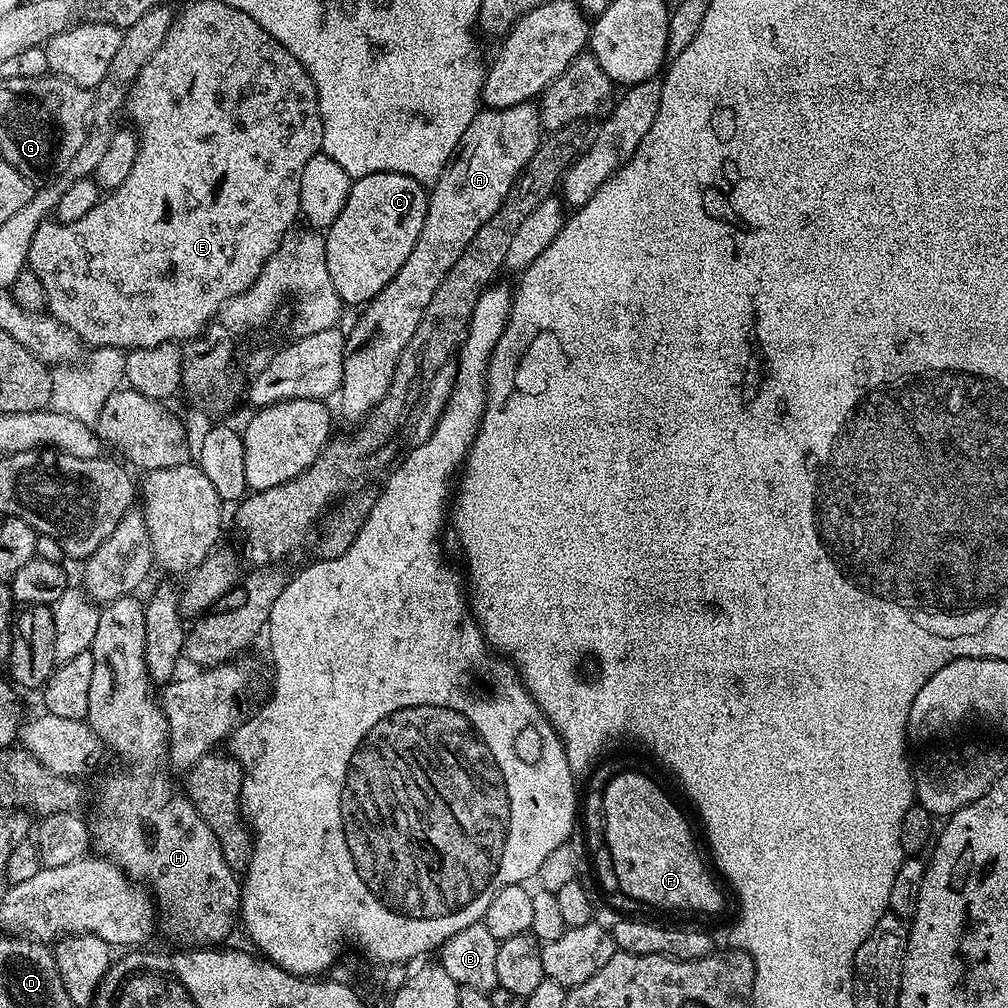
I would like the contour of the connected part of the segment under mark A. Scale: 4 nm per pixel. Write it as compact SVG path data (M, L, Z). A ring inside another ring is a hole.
M535 103L519 104L518 106L506 106L505 108L489 108L476 113L474 122L466 126L466 134L462 134L462 142L454 150L454 154L448 160L448 165L442 170L436 183L431 185L428 192L428 209L422 226L422 234L418 234L418 242L414 242L414 250L410 250L410 258L402 262L402 270L394 274L394 278L380 293L363 305L360 317L356 325L346 336L344 346L344 369L342 370L342 382L338 393L340 400L340 416L346 423L355 425L371 416L372 411L383 403L384 395L392 384L392 378L396 373L396 365L405 348L408 347L414 330L418 330L418 322L422 322L422 314L426 306L430 306L430 298L434 298L434 290L442 286L442 278L450 274L450 266L462 258L462 250L494 218L498 206L510 194L510 186L520 177L521 170L534 158L542 143L542 127L540 123L540 109Z

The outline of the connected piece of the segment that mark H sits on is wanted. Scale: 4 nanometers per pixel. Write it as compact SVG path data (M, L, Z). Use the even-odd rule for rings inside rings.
M135 595L130 596L123 596L122 598L118 598L114 602L110 602L109 604L103 605L103 607L100 608L100 617L98 618L98 631L94 634L94 642L91 646L91 653L92 657L94 658L94 675L92 677L92 681L90 682L90 706L88 707L88 715L86 717L86 723L91 726L91 728L94 730L94 734L96 737L100 740L101 745L105 749L109 748L110 751L113 752L114 755L117 756L120 760L128 760L124 764L124 768L120 768L117 770L117 772L112 772L109 774L109 776L104 776L100 780L100 785L96 788L96 817L91 817L90 820L90 840L91 843L94 845L95 851L97 853L103 854L105 857L108 858L114 858L114 863L128 875L133 881L141 882L140 880L145 880L146 883L149 884L150 887L152 887L151 895L155 897L157 901L158 899L161 900L162 903L165 904L164 908L164 916L166 919L168 919L168 928L172 932L176 932L176 936L178 939L181 940L181 945L184 946L220 946L225 943L224 939L227 938L228 935L231 934L232 931L235 930L235 928L238 928L238 925L241 923L240 918L240 885L242 883L241 877L237 875L237 873L234 871L233 865L229 864L227 858L224 856L224 848L222 845L218 842L218 838L214 834L214 830L211 828L211 826L205 822L205 820L202 818L202 814L198 814L198 810L195 808L195 806L192 805L191 800L188 799L187 796L184 795L183 791L178 790L178 784L176 781L176 784L174 781L171 780L170 777L168 777L169 769L166 767L166 761L168 760L168 723L166 722L164 718L164 709L162 707L161 701L159 699L156 700L154 697L152 697L152 688L153 685L150 683L148 679L148 671L146 670L146 664L144 662L144 651L146 650L146 618L144 617L144 610L141 604L141 601L136 601L137 597Z

